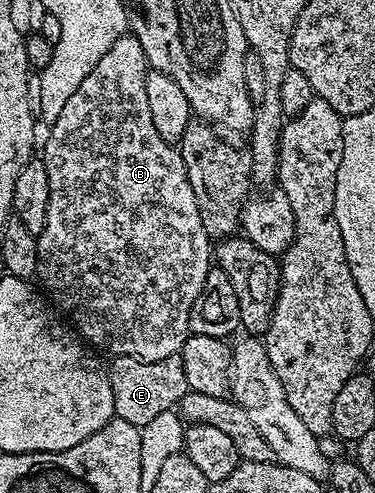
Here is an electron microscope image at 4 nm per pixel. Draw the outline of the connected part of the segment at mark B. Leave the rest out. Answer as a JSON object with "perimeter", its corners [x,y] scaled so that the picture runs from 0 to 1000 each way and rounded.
{"perimeter":[[[331,71],[309,79],[232,160],[221,160],[200,193],[171,211],[147,249],[128,256],[131,280],[120,286],[115,312],[131,365],[125,452],[99,483],[99,562],[120,576],[117,592],[136,604],[139,617],[192,653],[203,673],[251,710],[283,708],[301,724],[365,724],[376,732],[421,732],[480,718],[488,696],[509,682],[509,623],[520,606],[531,606],[531,590],[541,590],[541,574],[563,544],[563,483],[552,469],[541,469],[541,444],[531,444],[531,420],[520,412],[520,387],[509,387],[509,371],[499,363],[499,339],[480,308],[453,288],[437,286],[424,266],[413,266],[413,249],[403,249],[403,225],[392,211],[392,152],[400,146],[397,122],[365,75]]]}

